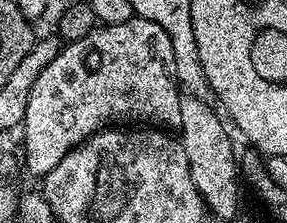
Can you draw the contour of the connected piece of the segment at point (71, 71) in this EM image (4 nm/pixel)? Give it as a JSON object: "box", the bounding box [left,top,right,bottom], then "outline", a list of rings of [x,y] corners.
{"box":[23,17,182,177],"outline":[[[134,17],[119,25],[98,25],[87,37],[65,43],[55,61],[31,85],[23,120],[23,167],[44,177],[69,151],[110,125],[180,128],[182,96],[177,91],[171,37],[155,21]]]}

